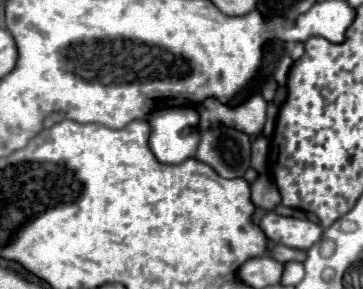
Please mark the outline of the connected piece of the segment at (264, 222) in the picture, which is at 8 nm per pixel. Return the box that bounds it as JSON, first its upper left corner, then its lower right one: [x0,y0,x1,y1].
[259,212,323,250]

